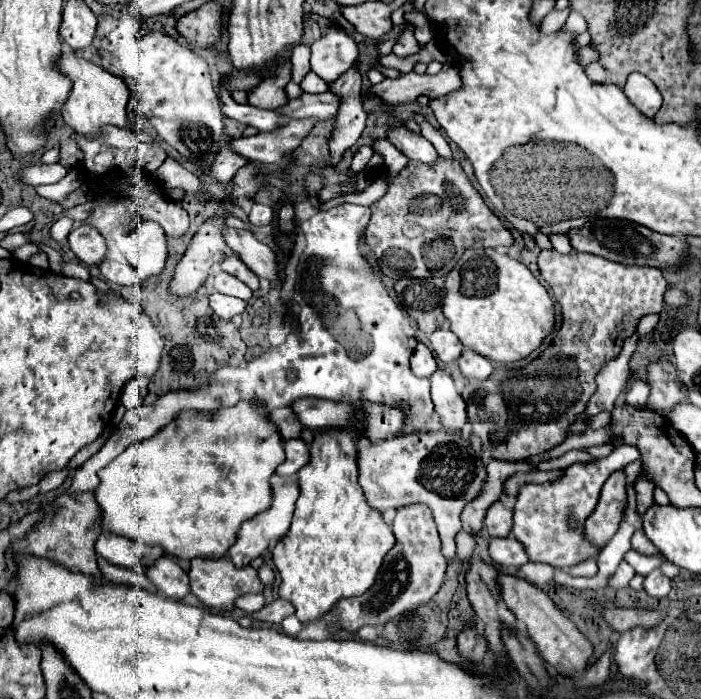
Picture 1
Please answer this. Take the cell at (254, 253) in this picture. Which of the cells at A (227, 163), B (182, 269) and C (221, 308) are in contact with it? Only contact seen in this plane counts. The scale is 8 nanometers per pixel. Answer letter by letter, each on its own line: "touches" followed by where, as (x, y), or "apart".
A: apart
B: touches (223, 237)
C: apart

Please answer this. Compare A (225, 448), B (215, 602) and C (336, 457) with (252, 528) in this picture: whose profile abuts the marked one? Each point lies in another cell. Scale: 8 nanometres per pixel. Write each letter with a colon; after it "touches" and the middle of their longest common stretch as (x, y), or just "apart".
A: touches (240, 526)
B: touches (234, 564)
C: touches (293, 508)

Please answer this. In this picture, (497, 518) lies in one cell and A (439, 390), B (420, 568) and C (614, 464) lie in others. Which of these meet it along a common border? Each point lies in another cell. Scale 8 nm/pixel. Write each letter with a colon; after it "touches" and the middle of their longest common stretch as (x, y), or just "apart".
A: apart
B: apart
C: touches (511, 521)

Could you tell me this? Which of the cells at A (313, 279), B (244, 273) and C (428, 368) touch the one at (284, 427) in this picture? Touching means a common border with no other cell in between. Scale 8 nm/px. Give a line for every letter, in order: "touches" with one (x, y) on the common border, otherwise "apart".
A: touches (278, 407)
B: apart
C: apart

